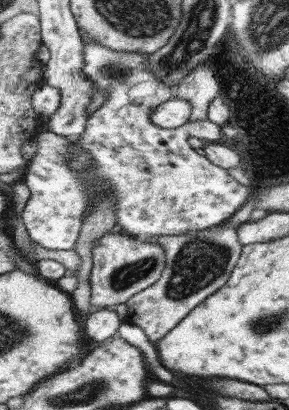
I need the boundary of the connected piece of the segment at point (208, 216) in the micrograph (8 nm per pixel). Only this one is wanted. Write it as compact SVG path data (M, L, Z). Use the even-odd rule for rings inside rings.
M83 39L83 67L81 73L87 81L91 81L94 91L99 89L105 93L105 100L99 108L89 114L85 120L83 132L74 138L61 137L61 141L49 143L37 142L33 158L26 165L23 184L29 188L29 197L20 213L21 221L35 244L47 249L72 250L77 241L81 223L85 215L91 211L91 201L101 197L101 191L109 191L115 197L115 224L121 227L122 233L131 237L146 238L148 236L174 236L202 230L223 224L246 200L252 196L251 187L244 187L235 181L223 168L207 161L205 156L198 155L187 144L189 137L205 140L207 143L223 143L221 127L205 119L188 121L184 128L163 129L149 121L151 111L156 105L170 100L174 90L147 70L146 54L139 52L112 51L98 45L93 39ZM85 151L89 163L75 171L73 159L75 153Z

